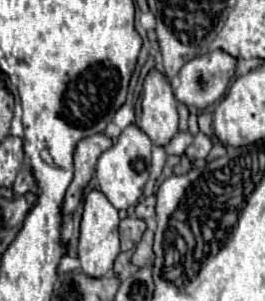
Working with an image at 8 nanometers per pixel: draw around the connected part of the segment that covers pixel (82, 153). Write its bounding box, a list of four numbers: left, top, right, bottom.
[62,134,114,216]

